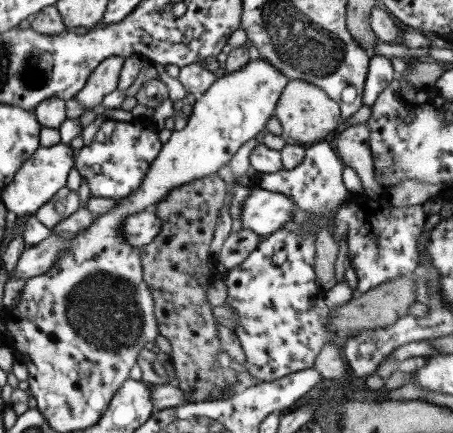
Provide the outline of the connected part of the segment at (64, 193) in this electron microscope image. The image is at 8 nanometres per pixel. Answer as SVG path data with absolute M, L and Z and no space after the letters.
M68 187L60 189L35 216L44 226L52 229L58 222L69 218L82 207L79 195Z

